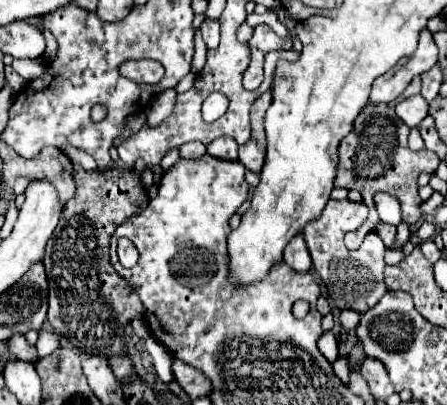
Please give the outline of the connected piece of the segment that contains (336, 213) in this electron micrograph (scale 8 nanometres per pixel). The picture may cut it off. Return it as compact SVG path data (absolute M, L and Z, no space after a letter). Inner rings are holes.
M330 199L328 205L324 207L324 213L316 219L316 221L310 221L306 227L304 227L304 239L306 239L306 245L308 245L308 251L312 255L312 263L314 263L314 269L318 271L318 275L322 277L322 281L326 283L326 289L328 289L328 295L330 299L338 305L338 309L354 309L358 313L366 313L370 307L374 307L382 295L388 291L384 287L384 243L382 239L376 235L376 233L368 233L368 237L364 239L364 243L356 249L356 251L348 251L346 245L344 245L344 235L348 231L354 231L358 229L368 217L368 207L364 203L354 203L350 199L344 199L344 201L334 201Z

